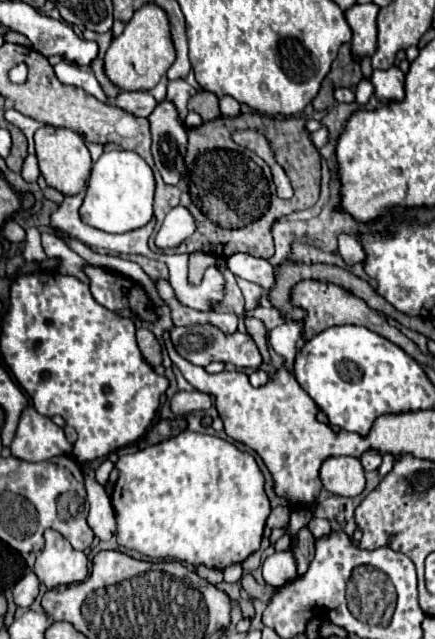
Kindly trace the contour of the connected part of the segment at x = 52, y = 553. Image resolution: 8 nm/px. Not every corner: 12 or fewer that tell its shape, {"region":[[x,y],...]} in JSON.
{"region":[[46,530],[34,574],[48,590],[82,582],[86,554]]}

